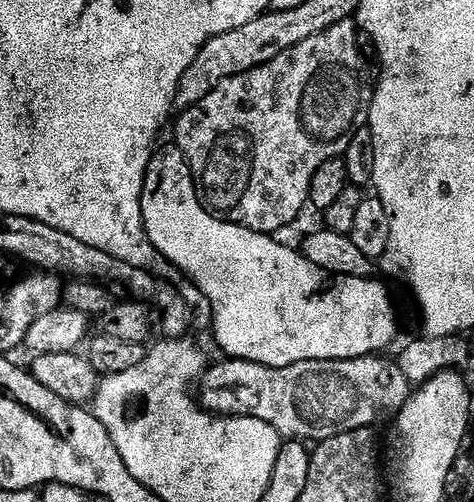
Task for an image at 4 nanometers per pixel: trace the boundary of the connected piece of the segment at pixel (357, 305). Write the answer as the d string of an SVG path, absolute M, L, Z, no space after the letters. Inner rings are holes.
M169 145L165 151L157 150L153 154L150 165L146 169L144 178L144 188L142 189L142 217L144 218L144 228L148 234L148 239L154 245L162 257L166 257L169 263L175 265L181 276L192 278L192 283L208 298L208 303L212 306L212 327L216 330L216 343L225 352L225 356L234 359L245 359L251 363L261 363L267 367L285 367L294 365L298 361L330 361L331 359L361 359L364 355L380 353L383 347L388 347L392 343L392 338L396 335L396 311L392 308L392 299L388 296L388 291L376 280L376 277L363 279L362 277L342 277L333 275L326 277L318 265L314 265L299 250L287 247L284 243L279 243L279 238L262 231L251 231L245 227L239 227L237 223L227 223L224 219L217 219L211 211L208 211L204 204L200 202L200 196L196 193L196 183L192 180L190 165L186 157L180 152L179 147Z

